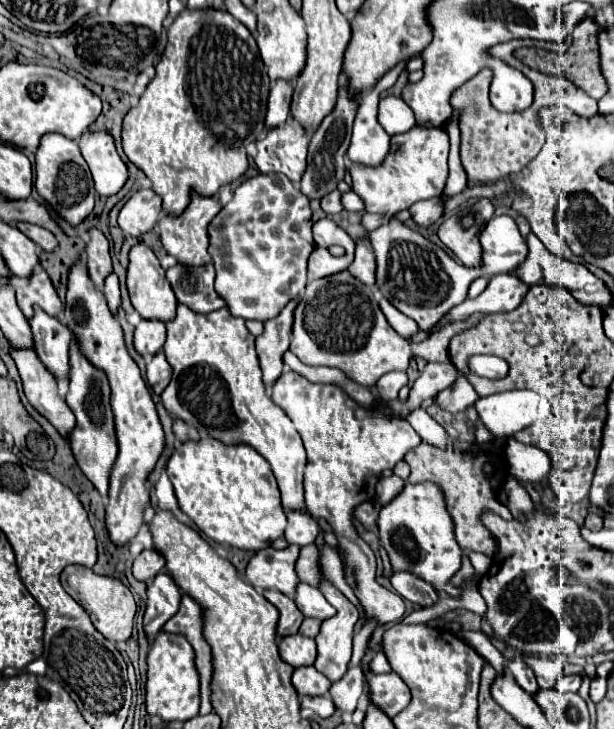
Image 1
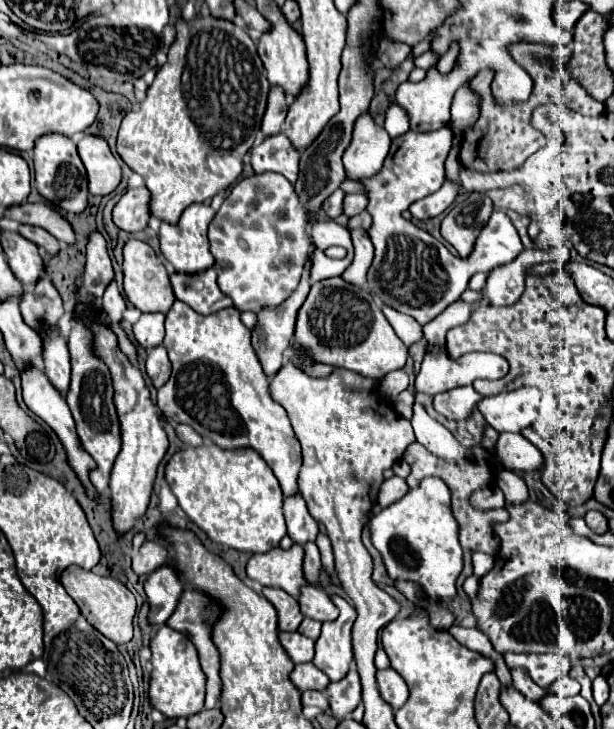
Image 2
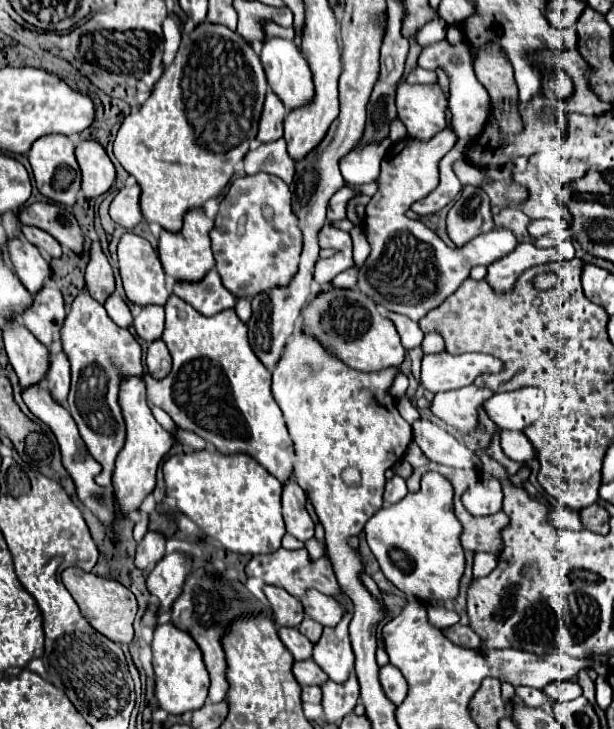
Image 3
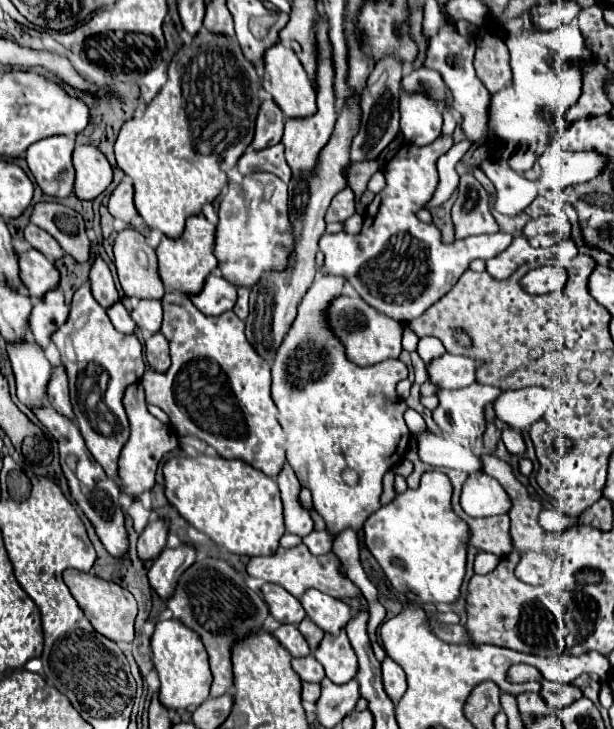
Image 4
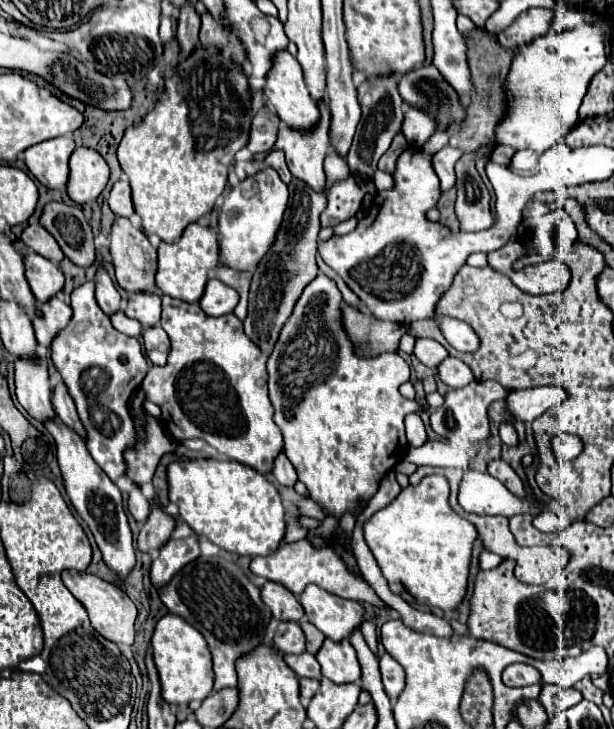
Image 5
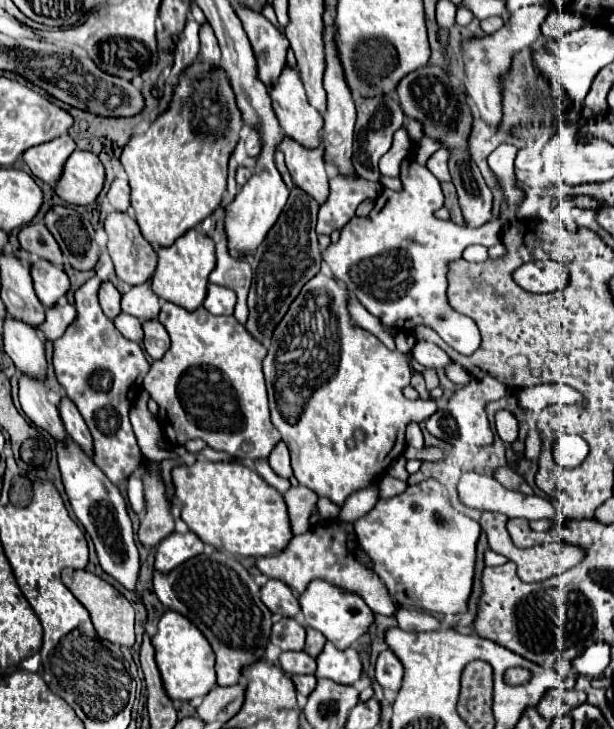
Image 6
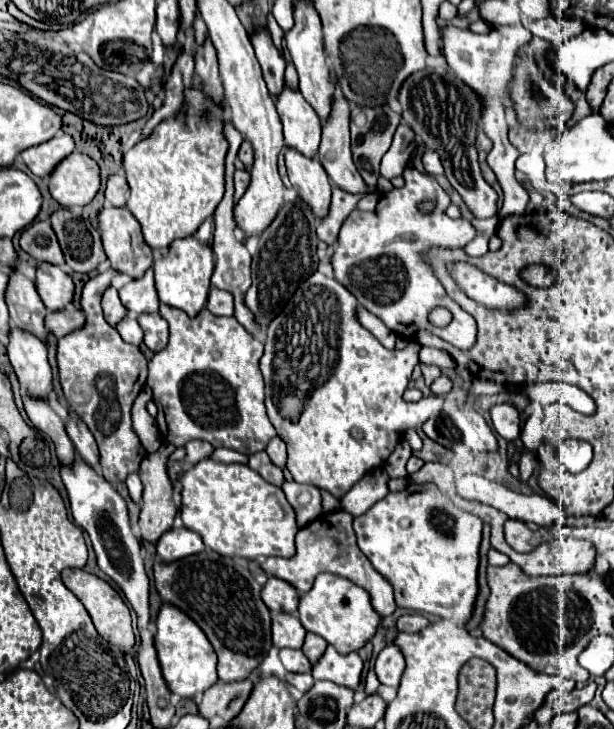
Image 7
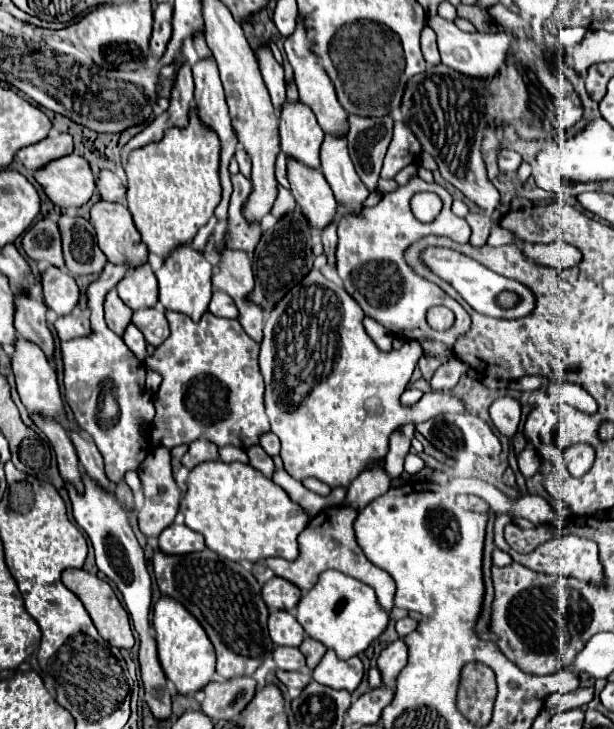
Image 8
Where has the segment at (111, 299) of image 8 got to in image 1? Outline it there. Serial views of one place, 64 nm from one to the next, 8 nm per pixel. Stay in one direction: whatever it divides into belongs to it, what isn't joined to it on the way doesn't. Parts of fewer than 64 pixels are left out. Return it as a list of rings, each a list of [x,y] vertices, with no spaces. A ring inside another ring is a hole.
[[[92,228],[88,234],[90,234],[88,246],[86,246],[88,276],[98,288],[104,288],[104,280],[112,272],[110,244],[108,244],[108,238],[98,228]]]

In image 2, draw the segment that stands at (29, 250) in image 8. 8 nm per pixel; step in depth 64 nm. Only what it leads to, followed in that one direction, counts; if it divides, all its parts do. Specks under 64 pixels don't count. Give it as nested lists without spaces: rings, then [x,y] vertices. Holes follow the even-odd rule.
[[[20,226],[18,232],[20,232],[24,238],[28,238],[30,242],[34,242],[36,246],[44,248],[50,256],[56,254],[56,252],[60,252],[58,240],[56,240],[52,234],[48,234],[46,230],[42,230],[42,228],[36,228],[36,226]]]

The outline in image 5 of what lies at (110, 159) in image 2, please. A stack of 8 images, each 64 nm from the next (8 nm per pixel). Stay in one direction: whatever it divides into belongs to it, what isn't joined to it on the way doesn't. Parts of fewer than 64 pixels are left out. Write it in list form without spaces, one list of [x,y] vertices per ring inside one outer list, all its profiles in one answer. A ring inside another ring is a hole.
[[[76,148],[70,156],[70,176],[66,194],[76,204],[92,202],[108,184],[108,164],[92,148]]]

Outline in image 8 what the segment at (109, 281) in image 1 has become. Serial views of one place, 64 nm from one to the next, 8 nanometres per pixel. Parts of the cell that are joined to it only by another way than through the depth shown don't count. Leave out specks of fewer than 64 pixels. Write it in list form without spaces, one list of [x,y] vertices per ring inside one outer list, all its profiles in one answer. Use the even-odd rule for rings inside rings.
[[[130,324],[128,328],[126,328],[126,332],[124,332],[124,342],[126,342],[126,346],[134,352],[134,356],[138,358],[138,360],[146,360],[146,338],[142,336],[142,332],[134,326],[134,324]]]

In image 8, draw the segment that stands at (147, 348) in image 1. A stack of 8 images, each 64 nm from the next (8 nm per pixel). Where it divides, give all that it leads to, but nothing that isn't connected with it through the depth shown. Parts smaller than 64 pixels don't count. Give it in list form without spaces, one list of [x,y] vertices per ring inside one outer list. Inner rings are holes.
[[[140,264],[132,268],[116,286],[122,302],[132,308],[152,308],[158,302],[158,284],[150,264]]]

